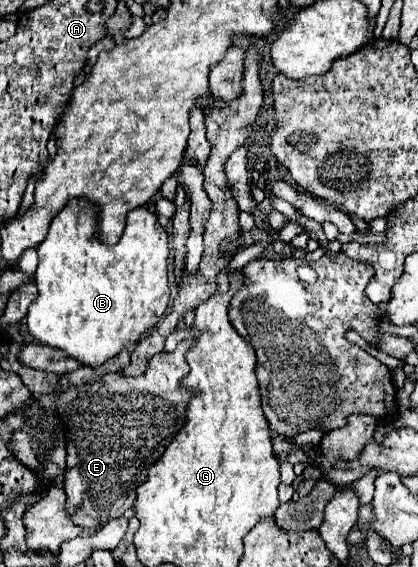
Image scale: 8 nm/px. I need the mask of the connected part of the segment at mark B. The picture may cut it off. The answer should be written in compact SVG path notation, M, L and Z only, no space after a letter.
M74 197L52 219L46 239L38 245L36 287L38 299L30 305L26 315L28 331L40 343L62 349L66 355L82 361L84 365L98 367L122 349L140 341L140 337L158 325L168 307L168 233L160 225L156 213L140 207L138 213L128 213L124 233L116 245L104 245L98 237L98 209L96 203L84 197Z

